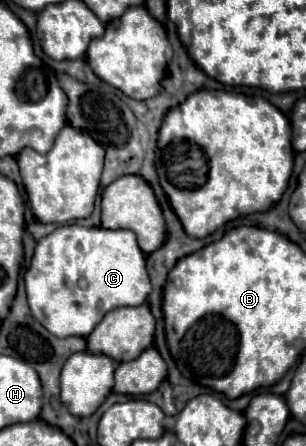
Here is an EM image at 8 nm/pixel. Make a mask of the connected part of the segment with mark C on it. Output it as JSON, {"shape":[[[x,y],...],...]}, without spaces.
{"shape":[[[60,225],[56,231],[38,241],[32,265],[24,275],[28,305],[36,321],[40,321],[56,337],[88,337],[100,323],[104,313],[118,307],[132,307],[146,303],[152,287],[146,271],[146,255],[136,243],[136,235],[128,229],[102,229],[102,227],[80,227]]]}

